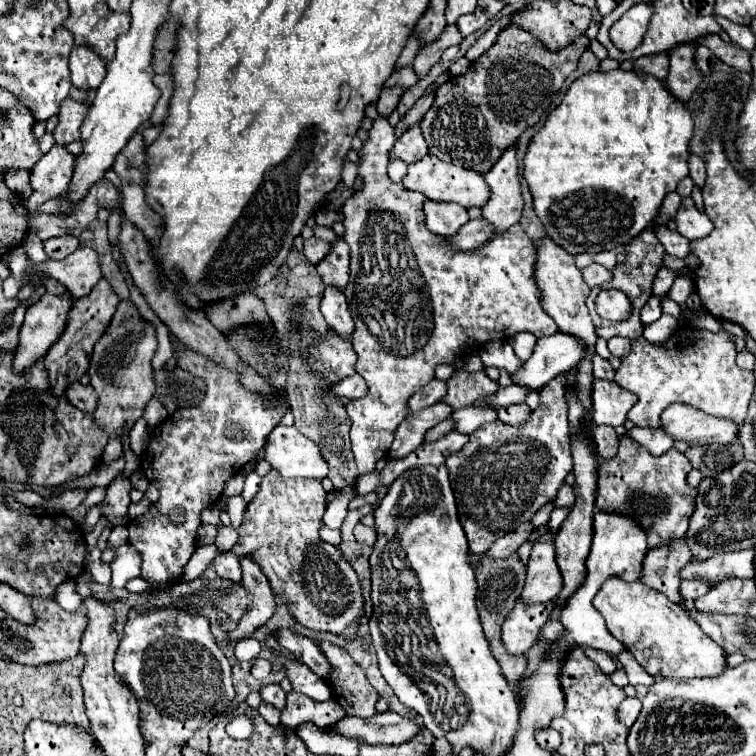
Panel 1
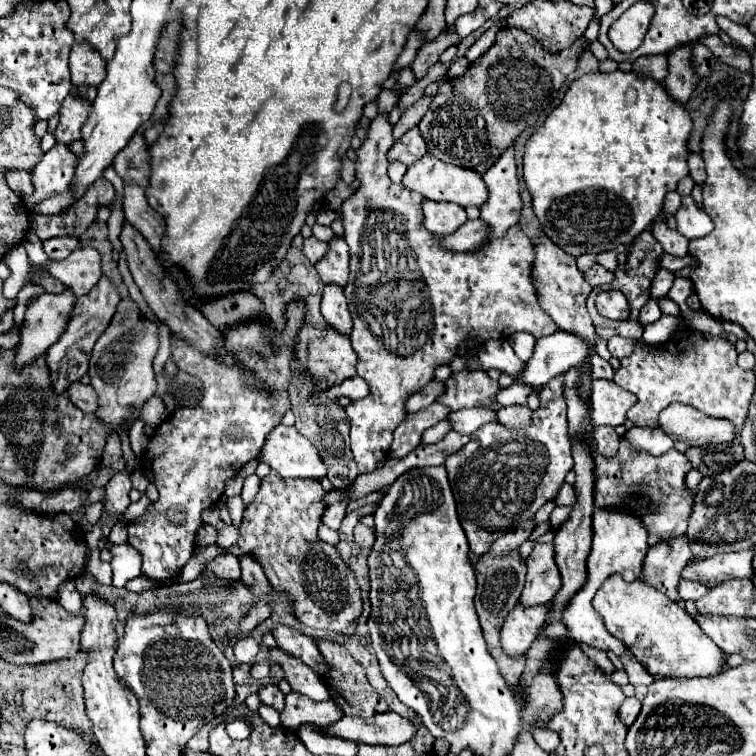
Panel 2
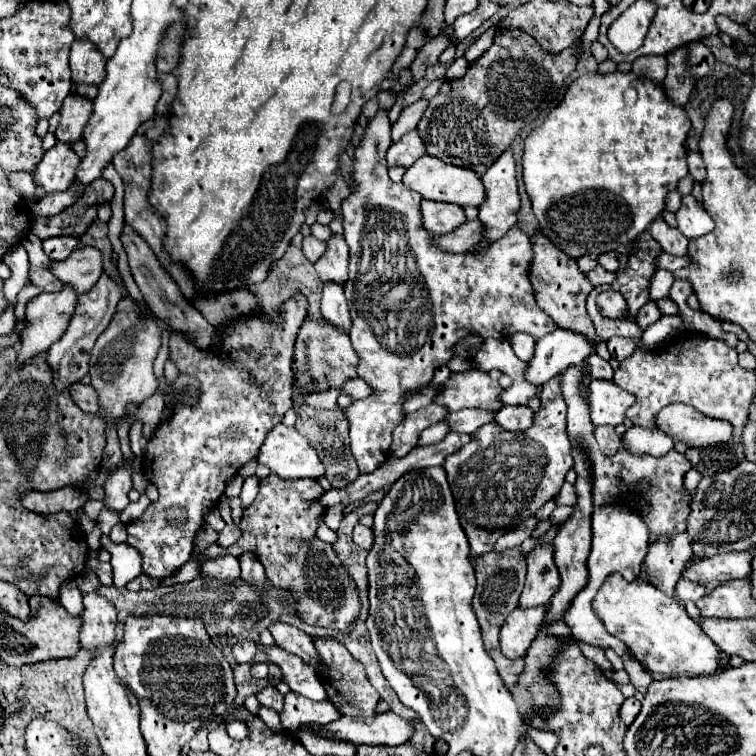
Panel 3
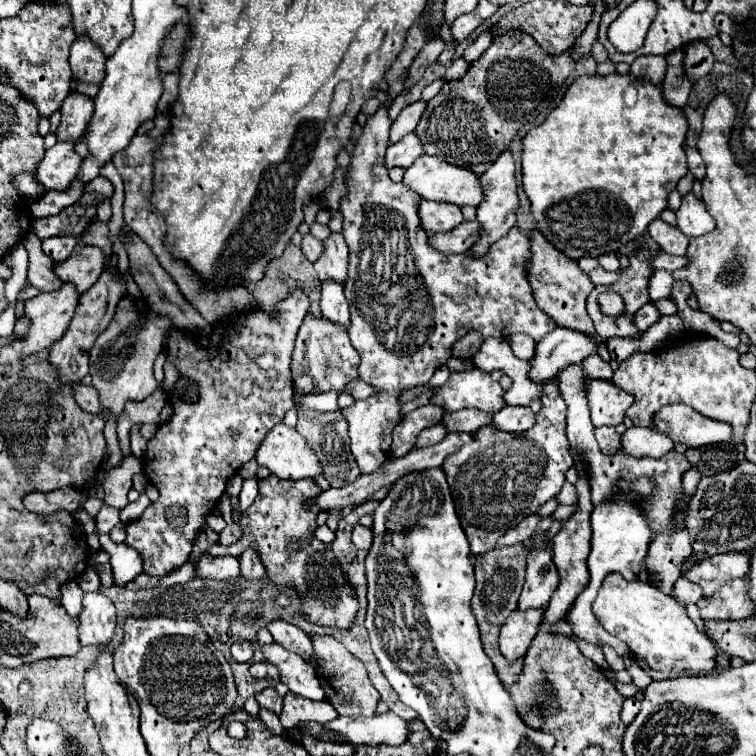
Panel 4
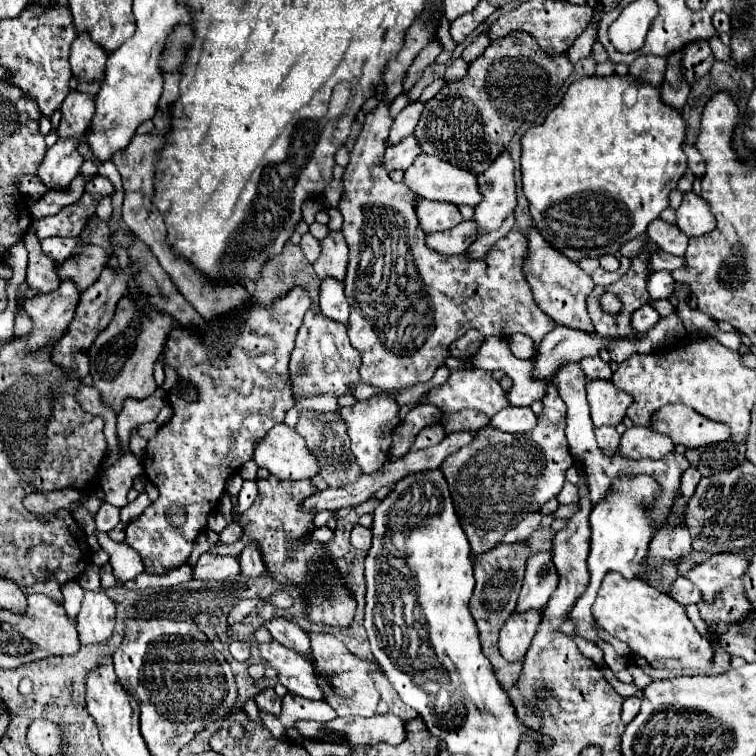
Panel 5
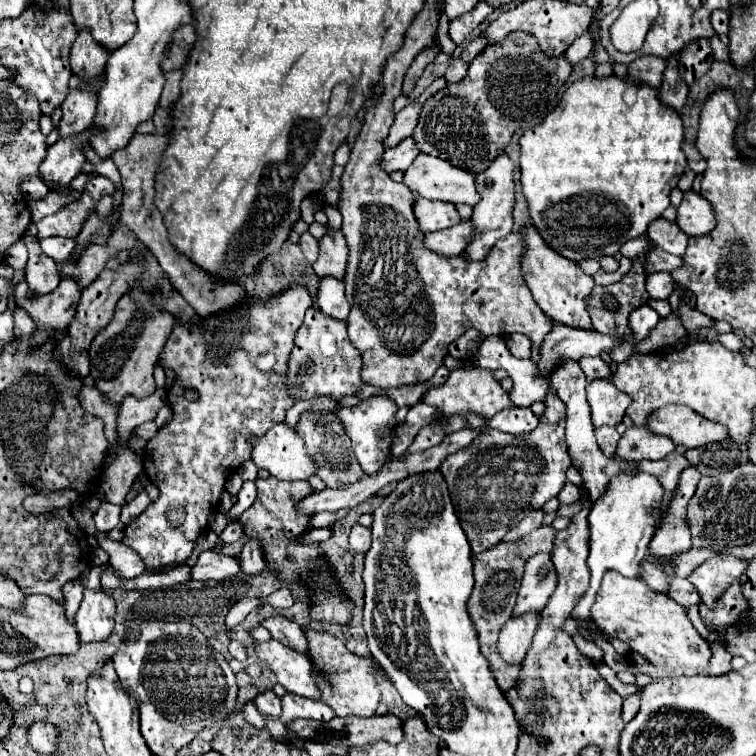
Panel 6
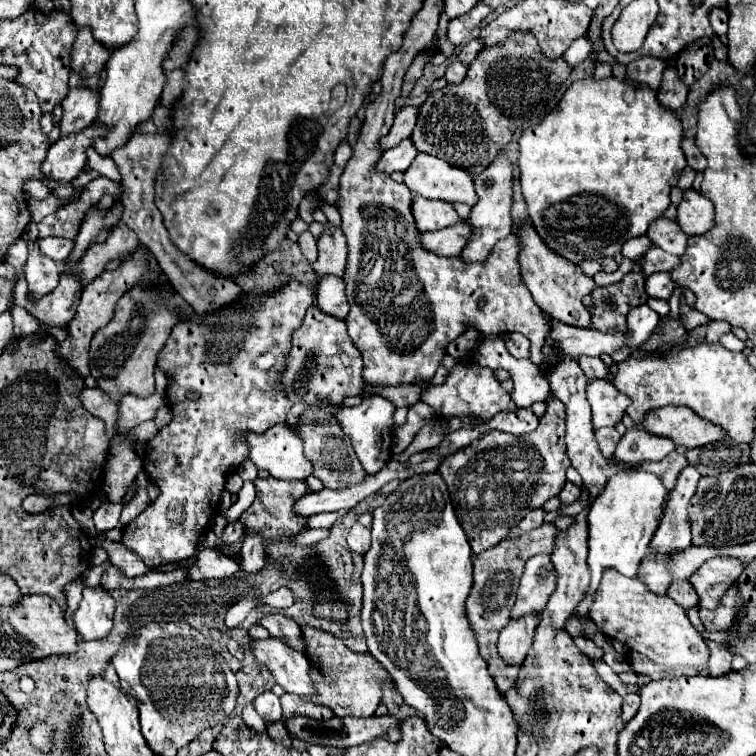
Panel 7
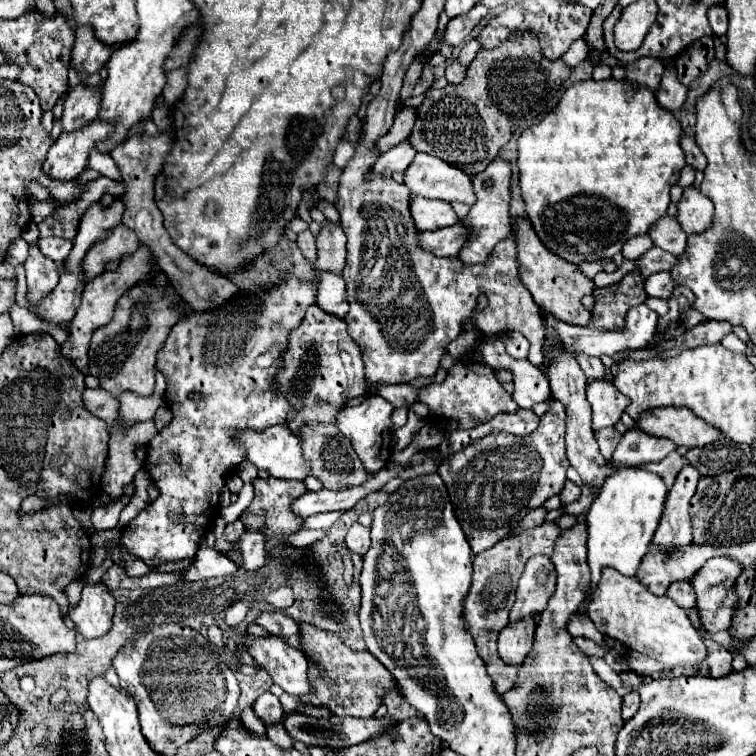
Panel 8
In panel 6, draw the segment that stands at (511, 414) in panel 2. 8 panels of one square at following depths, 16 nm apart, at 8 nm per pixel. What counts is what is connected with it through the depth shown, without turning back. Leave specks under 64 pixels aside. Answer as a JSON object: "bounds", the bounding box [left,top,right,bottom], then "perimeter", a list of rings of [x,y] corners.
{"bounds":[484,408,538,434],"perimeter":[[[506,408],[504,412],[498,412],[484,428],[496,428],[510,434],[526,434],[536,428],[538,418],[530,408]]]}

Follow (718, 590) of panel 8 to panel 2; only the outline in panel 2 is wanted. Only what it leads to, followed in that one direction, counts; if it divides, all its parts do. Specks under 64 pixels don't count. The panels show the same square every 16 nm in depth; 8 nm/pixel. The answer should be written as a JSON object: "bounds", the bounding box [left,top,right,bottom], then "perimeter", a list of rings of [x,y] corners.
{"bounds":[682,550,752,588],"perimeter":[[[752,550],[716,554],[708,560],[690,560],[682,570],[682,578],[700,580],[708,588],[730,580],[730,578],[750,578],[752,576]]]}

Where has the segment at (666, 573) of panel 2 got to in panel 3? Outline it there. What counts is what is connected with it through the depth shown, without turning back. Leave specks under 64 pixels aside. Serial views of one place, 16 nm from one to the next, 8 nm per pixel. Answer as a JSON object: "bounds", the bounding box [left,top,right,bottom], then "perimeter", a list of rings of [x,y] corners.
{"bounds":[644,532,692,600],"perimeter":[[[686,532],[674,536],[660,536],[646,554],[644,580],[676,600],[674,588],[688,560],[692,560],[692,548]]]}

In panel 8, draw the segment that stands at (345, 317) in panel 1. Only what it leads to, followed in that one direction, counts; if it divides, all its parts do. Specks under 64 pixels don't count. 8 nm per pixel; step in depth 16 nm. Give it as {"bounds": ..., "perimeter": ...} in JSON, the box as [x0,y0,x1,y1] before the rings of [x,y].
{"bounds":[316,272,348,318],"perimeter":[[[328,272],[328,276],[320,276],[316,304],[324,312],[328,312],[328,314],[332,314],[336,318],[344,318],[348,314],[346,284],[344,284],[342,276],[332,276],[330,272]]]}

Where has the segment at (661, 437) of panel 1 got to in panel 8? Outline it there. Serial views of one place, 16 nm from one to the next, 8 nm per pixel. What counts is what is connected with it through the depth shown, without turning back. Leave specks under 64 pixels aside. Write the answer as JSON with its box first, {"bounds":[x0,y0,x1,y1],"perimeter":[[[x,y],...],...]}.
{"bounds":[610,427,676,468],"perimeter":[[[637,427],[628,429],[622,437],[610,460],[613,468],[659,462],[672,450],[676,450],[672,440],[646,436]]]}

